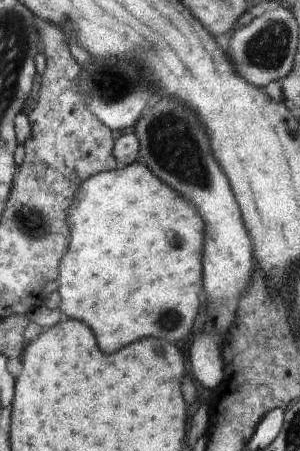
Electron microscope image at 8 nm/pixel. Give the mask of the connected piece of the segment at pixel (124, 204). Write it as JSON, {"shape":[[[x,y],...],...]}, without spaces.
{"shape":[[[142,161],[126,165],[113,171],[101,172],[89,179],[86,179],[81,189],[75,196],[75,201],[70,209],[68,223],[72,227],[71,247],[69,253],[63,257],[61,263],[61,273],[58,279],[58,292],[62,299],[60,308],[64,311],[67,318],[75,317],[91,325],[95,331],[95,337],[99,339],[99,347],[107,353],[119,351],[119,347],[129,345],[133,341],[145,339],[145,337],[161,337],[167,341],[183,341],[191,335],[191,329],[195,325],[195,317],[199,317],[201,311],[201,289],[203,289],[203,245],[205,245],[205,222],[199,210],[192,201],[187,203],[183,195],[179,195],[175,189],[171,189],[167,183],[163,183],[159,177],[151,171],[151,168]]]}

